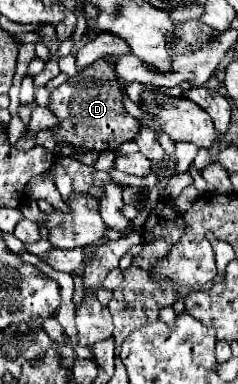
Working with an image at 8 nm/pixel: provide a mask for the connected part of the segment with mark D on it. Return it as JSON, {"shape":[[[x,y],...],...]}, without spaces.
{"shape":[[[99,58],[95,64],[87,66],[85,70],[81,70],[77,74],[77,78],[71,78],[67,82],[63,82],[59,88],[55,88],[51,94],[49,94],[49,110],[57,116],[59,120],[59,126],[57,128],[51,128],[53,130],[53,138],[57,144],[71,144],[71,146],[81,146],[83,150],[95,150],[95,152],[101,152],[101,150],[117,150],[123,142],[127,140],[133,140],[139,132],[139,122],[137,118],[129,116],[121,104],[121,90],[119,90],[119,82],[115,80],[115,72],[111,68],[111,64],[105,60],[105,58]]]}

